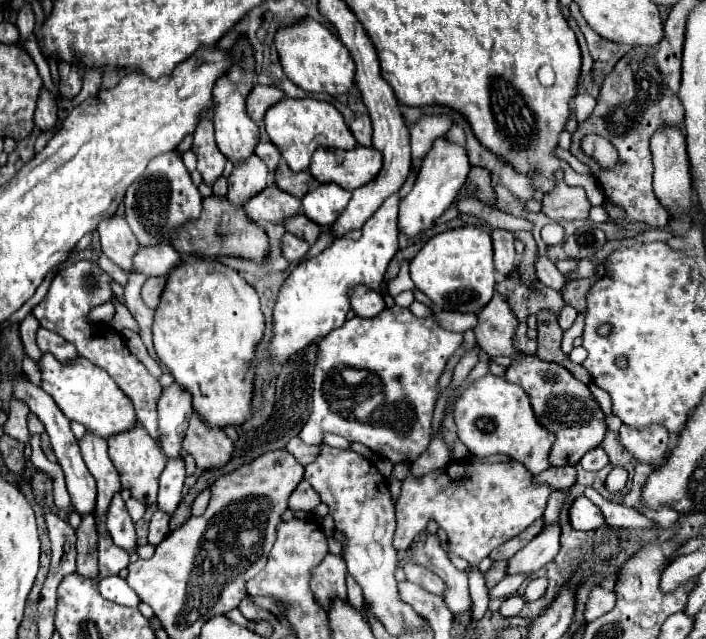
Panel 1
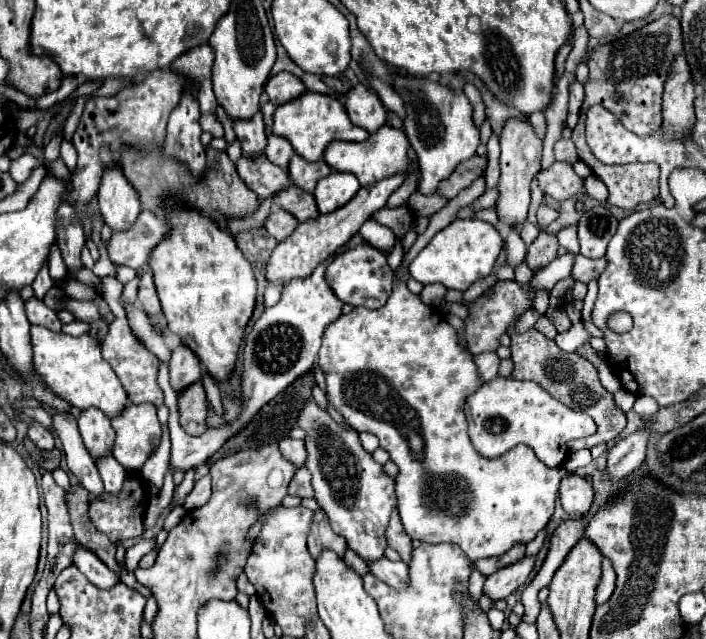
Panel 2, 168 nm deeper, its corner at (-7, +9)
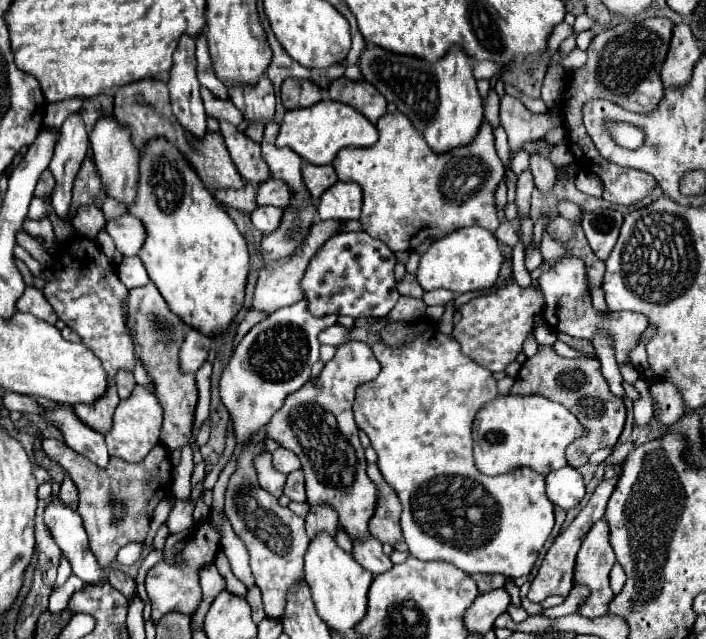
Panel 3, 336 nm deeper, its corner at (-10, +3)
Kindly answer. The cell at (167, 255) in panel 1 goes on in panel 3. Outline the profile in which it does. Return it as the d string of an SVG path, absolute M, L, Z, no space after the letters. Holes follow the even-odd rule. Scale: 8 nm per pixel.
M123 214L115 220L109 220L105 224L105 230L123 256L135 256L139 252L139 246L143 246L143 222L139 222L131 214Z

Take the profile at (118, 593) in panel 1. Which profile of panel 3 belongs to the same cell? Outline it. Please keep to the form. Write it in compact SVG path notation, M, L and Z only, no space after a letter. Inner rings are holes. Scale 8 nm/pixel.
M59 496L47 498L43 522L55 544L61 548L63 556L71 562L73 574L77 574L85 584L93 584L105 578L105 572L99 568L87 546L87 534L79 514L69 506L63 506Z

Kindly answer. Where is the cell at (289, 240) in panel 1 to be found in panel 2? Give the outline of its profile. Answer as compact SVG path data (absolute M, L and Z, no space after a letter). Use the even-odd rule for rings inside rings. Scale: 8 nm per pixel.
M274 206L272 216L270 216L268 224L266 224L266 230L268 230L270 236L274 236L278 242L282 242L296 230L296 226L298 226L298 220L292 214L288 214L282 208Z

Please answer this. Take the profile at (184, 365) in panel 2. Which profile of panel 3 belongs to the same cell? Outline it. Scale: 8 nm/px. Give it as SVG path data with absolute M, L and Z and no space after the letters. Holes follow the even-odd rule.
M191 328L185 336L185 342L181 346L179 358L181 358L181 370L183 372L197 372L201 364L207 360L209 348L213 338L207 334L201 334L199 330Z

